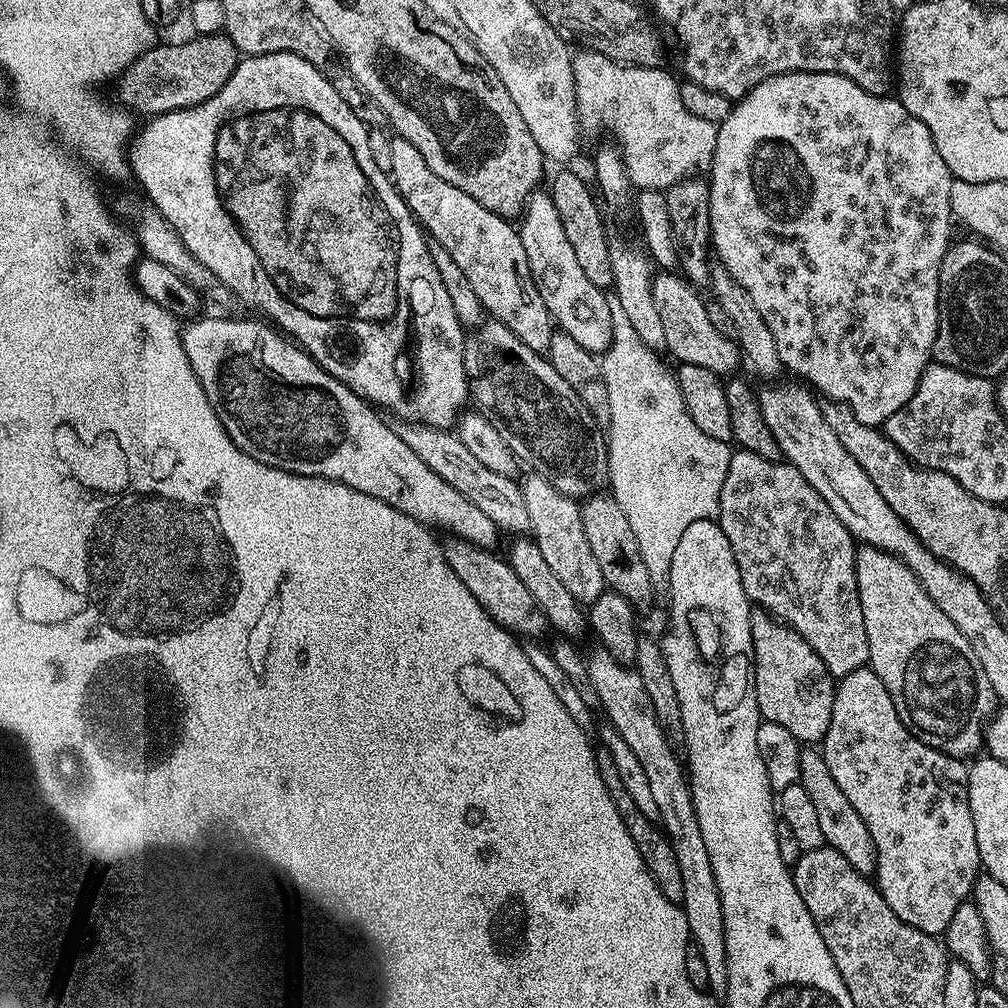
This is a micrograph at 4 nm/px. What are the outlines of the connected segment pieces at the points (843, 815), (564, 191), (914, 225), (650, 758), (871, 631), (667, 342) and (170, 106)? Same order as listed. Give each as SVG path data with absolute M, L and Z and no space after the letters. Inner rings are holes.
M816 750L801 751L798 782L806 790L806 794L810 794L810 802L814 802L825 845L838 850L838 854L842 854L842 858L846 858L846 862L850 862L854 870L858 870L863 876L871 877L876 871L876 847L870 838L870 830L866 822L862 822L858 810L854 810L850 798L842 794L842 786L834 782L834 774L830 774L830 766L826 766L823 754Z
M568 170L557 171L560 173L553 178L552 188L550 187L550 195L554 207L558 210L558 218L562 218L566 238L570 242L570 247L574 249L575 258L580 269L586 273L587 280L594 282L594 286L599 288L611 289L614 270L610 270L610 246L608 245L610 233L604 229L604 216L600 213L599 208L601 205L594 195L589 181L587 184L578 173L564 171Z
M787 72L766 78L761 84L754 86L754 90L747 92L741 100L733 103L730 114L716 130L716 145L712 155L708 193L710 194L710 248L715 259L716 256L720 259L717 260L719 267L725 268L734 278L734 282L738 282L738 286L742 286L742 290L746 290L746 294L750 294L750 302L754 302L754 310L758 310L758 314L762 314L762 319L770 329L770 334L774 334L781 365L787 371L789 368L796 375L793 377L799 378L805 385L811 386L821 397L835 400L837 404L846 405L854 414L854 418L858 418L858 422L869 424L871 428L880 428L890 417L898 414L898 410L902 410L902 406L906 406L906 402L910 402L922 374L932 360L932 347L940 317L940 267L942 258L948 252L950 241L953 239L951 236L954 217L950 204L950 188L953 179L953 174L946 166L946 162L942 162L942 154L938 154L938 146L934 146L934 138L930 138L928 127L922 122L918 122L918 118L914 118L914 114L910 114L910 110L906 110L906 106L902 106L902 102L898 98L893 98L891 95L870 94L866 90L862 90L862 86L858 86L850 78L829 72Z
M593 647L586 659L590 679L597 690L599 707L604 708L607 723L622 734L626 746L634 750L638 763L650 782L650 791L658 805L660 824L672 844L674 858L678 858L678 870L682 870L682 907L688 923L691 943L706 961L708 987L711 995L723 998L726 994L726 930L722 918L722 902L710 866L710 854L706 854L706 842L702 842L702 830L698 830L698 814L694 810L692 786L686 775L685 765L676 757L677 749L658 722L650 694L635 667L618 662L605 648Z
M860 544L856 577L866 622L868 664L882 678L898 718L926 746L948 756L975 757L985 743L986 725L997 711L998 701L974 646L938 610L916 575L894 554Z
M660 270L652 278L654 307L658 310L662 322L662 338L666 352L680 364L702 366L721 378L733 375L736 367L741 367L742 353L733 337L718 334L706 314L705 297L700 297L695 287L683 275L672 270ZM732 372L732 373L731 373Z
M196 34L192 38L181 44L157 43L141 52L140 57L115 81L119 103L133 114L141 112L144 118L151 118L164 112L193 108L218 94L238 63L234 42L227 34Z

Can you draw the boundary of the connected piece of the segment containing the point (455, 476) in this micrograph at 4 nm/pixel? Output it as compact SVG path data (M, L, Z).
M415 422L397 423L395 430L398 438L402 438L402 442L406 442L406 446L410 446L410 450L414 450L414 454L418 454L418 458L422 458L422 462L426 462L426 466L430 470L434 470L434 474L438 474L438 478L442 478L442 482L450 482L450 486L454 486L454 490L458 490L458 494L462 494L462 498L474 502L474 506L478 506L478 510L482 510L482 514L486 514L486 518L490 518L490 522L494 522L501 533L524 534L529 531L521 485L513 477L494 474L494 470L490 470L483 462L477 462L474 454L470 454L470 450L466 447L466 442L462 442L455 431Z

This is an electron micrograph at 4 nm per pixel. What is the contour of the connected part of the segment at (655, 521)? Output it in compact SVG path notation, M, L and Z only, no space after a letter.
M609 291L606 295L606 306L610 306L610 326L612 327L612 337L610 346L600 360L600 373L604 376L606 382L606 394L610 394L610 422L606 425L606 455L608 458L608 471L606 480L612 483L610 494L622 506L626 514L626 519L630 522L630 530L634 530L634 538L638 541L638 551L642 554L642 562L650 574L652 583L652 598L657 605L671 605L672 587L670 586L670 562L674 562L674 550L678 547L678 541L682 538L682 533L689 528L693 522L699 520L716 520L720 515L720 495L722 494L722 482L726 482L726 470L730 466L730 458L733 449L729 442L718 442L718 438L709 438L702 430L698 430L697 423L690 418L686 410L686 402L682 402L682 390L678 386L673 369L667 368L660 361L661 353L657 349L646 346L642 338L638 338L638 333L634 331L634 326L630 326L630 321L622 306L618 303L618 294Z

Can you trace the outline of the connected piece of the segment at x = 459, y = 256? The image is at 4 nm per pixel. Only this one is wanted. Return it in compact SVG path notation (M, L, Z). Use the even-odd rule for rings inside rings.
M399 138L392 140L390 166L392 167L390 179L400 191L400 197L404 199L406 206L416 217L417 224L422 226L423 231L431 239L446 246L450 258L458 262L474 294L478 294L478 302L482 302L485 313L491 319L506 325L519 340L526 342L526 346L530 346L530 350L541 354L547 353L554 331L554 317L546 310L546 302L542 302L542 294L538 294L538 286L530 274L530 262L526 262L526 250L522 250L519 231L513 225L511 228L508 225L511 223L505 217L486 210L486 206L478 206L478 202L474 202L470 194L462 194L458 186L450 186L450 182L438 178L438 174L434 174L434 170L426 166L422 154L418 154L417 148L410 146L410 142Z

